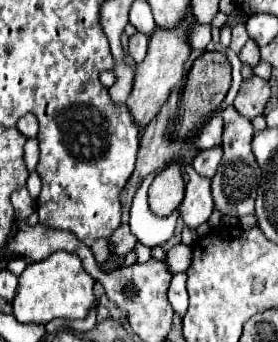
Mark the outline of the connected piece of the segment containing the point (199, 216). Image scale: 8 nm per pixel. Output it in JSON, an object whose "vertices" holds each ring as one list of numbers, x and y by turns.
{"vertices":[[183,164,185,174,185,198,179,206,179,214,189,228,197,228,209,220,215,210,211,198,211,180,199,176,191,164]]}

